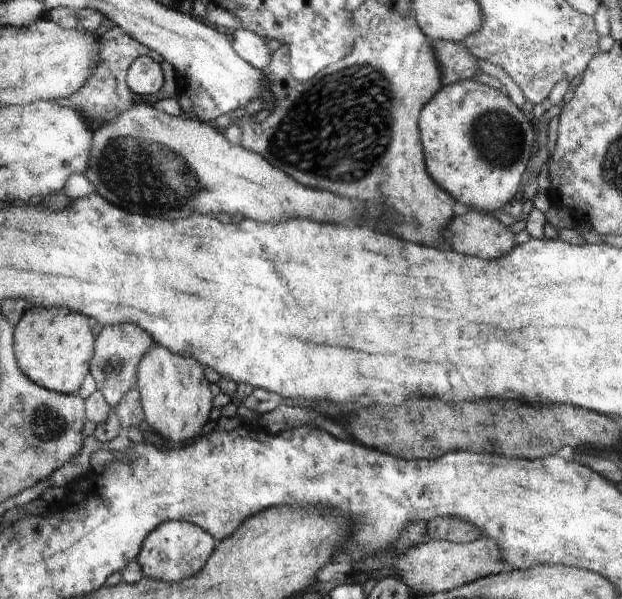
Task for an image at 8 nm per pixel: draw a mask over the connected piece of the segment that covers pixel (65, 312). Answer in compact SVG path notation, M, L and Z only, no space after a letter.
M35 307L27 311L23 321L17 325L17 359L21 361L21 367L29 373L33 381L47 387L57 393L77 395L83 387L83 381L87 375L92 374L92 361L96 356L95 335L91 329L91 323L85 315L73 313L69 309L45 309Z

